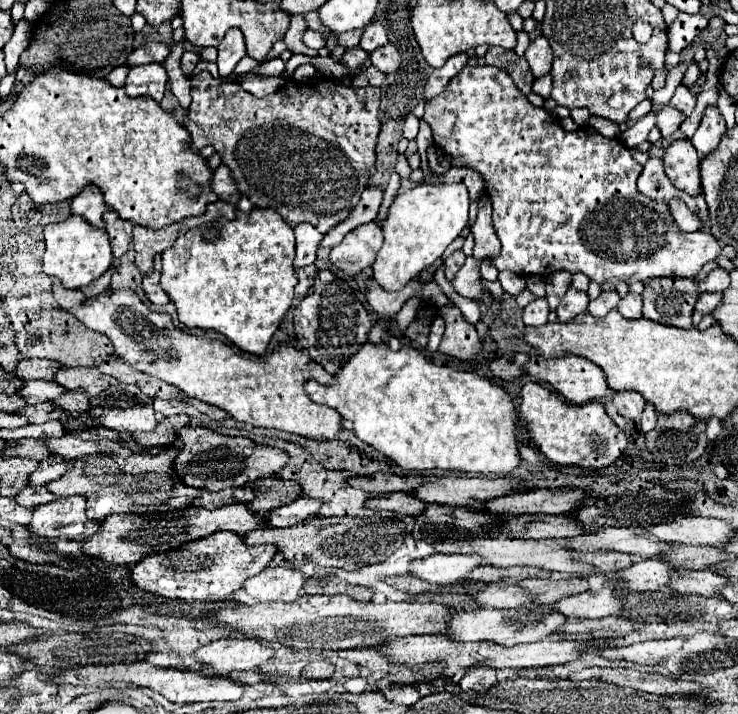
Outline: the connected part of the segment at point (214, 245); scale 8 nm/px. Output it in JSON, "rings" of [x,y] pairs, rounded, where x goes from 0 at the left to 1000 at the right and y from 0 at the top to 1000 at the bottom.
{"rings":[[[341,291],[336,300],[325,297],[314,311],[293,317],[293,325],[255,322],[220,353],[220,403],[238,426],[241,445],[255,459],[293,462],[317,479],[325,490],[339,496],[360,496],[363,479],[377,462],[385,440],[398,420],[398,401],[404,398],[398,367],[398,322],[382,311],[374,294]]]}

